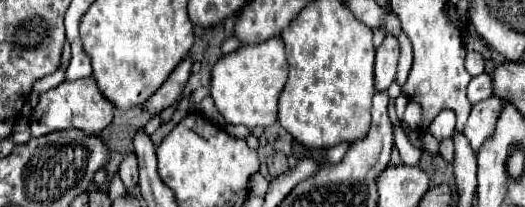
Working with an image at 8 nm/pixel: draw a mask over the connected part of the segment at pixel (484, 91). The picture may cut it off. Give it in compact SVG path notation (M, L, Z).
M483 72L481 76L471 78L471 82L467 86L467 98L472 105L490 96L492 96L492 80L487 76L487 72Z

